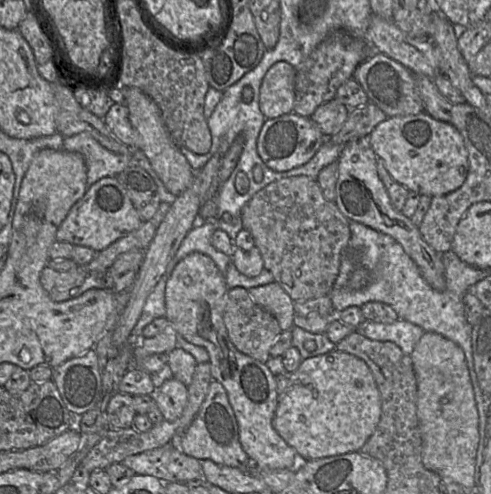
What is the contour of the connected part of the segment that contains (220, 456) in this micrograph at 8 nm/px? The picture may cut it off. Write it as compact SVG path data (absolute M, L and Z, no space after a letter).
M211 381L197 415L181 437L179 449L199 461L211 460L216 464L238 468L243 472L251 469L250 458L240 444L238 424L227 392L219 382Z

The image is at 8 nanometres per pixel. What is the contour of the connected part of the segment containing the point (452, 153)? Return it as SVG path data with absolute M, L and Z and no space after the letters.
M426 112L387 117L367 139L390 175L409 191L441 196L455 191L466 180L469 161L462 135L452 124L434 119Z

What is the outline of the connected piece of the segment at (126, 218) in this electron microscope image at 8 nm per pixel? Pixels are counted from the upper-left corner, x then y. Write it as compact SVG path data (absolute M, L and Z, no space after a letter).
M104 177L92 184L83 197L72 206L57 229L56 240L89 247L99 252L139 228L142 222L126 189L116 177Z

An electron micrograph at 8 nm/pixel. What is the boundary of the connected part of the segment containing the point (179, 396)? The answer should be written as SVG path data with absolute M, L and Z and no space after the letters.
M172 378L156 389L153 397L164 420L172 422L182 415L187 405L187 386Z

